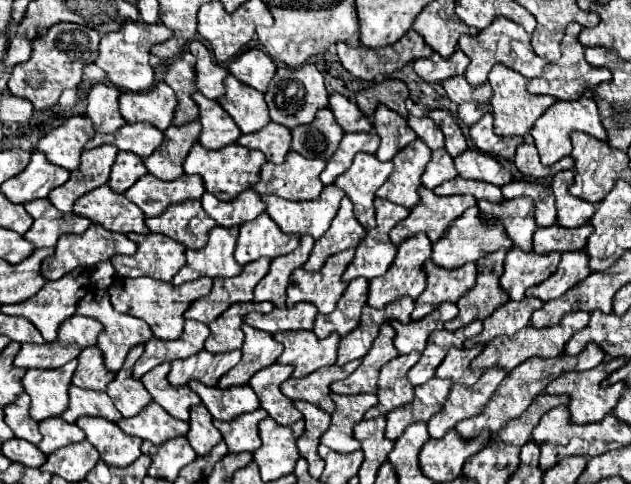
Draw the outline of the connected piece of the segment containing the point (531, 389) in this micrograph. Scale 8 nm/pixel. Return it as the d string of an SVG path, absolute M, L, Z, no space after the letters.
M590 342L578 356L566 356L566 354L556 356L556 358L538 358L538 356L534 356L534 358L526 360L526 364L520 364L518 368L514 368L514 372L510 372L510 374L500 382L500 386L494 390L494 396L492 396L490 402L484 406L484 410L482 410L478 416L472 416L472 418L466 418L466 420L458 422L458 424L456 424L456 430L458 430L464 438L474 438L474 436L478 436L478 432L482 432L484 428L488 428L490 432L498 432L498 430L502 430L502 428L508 424L508 420L518 418L518 416L534 402L534 398L536 398L554 378L558 378L560 374L570 372L570 370L580 370L580 372L582 372L582 370L590 370L590 368L598 366L598 364L604 360L604 356L606 356L606 354L602 354L602 348L600 348L598 344L594 344L594 342Z

